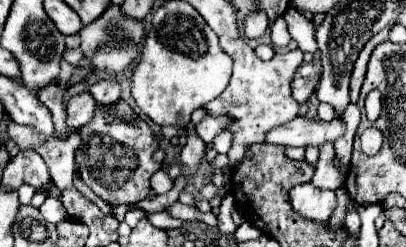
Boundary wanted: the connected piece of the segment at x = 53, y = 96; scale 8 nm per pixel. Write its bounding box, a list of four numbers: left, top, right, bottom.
[40,60,76,140]

